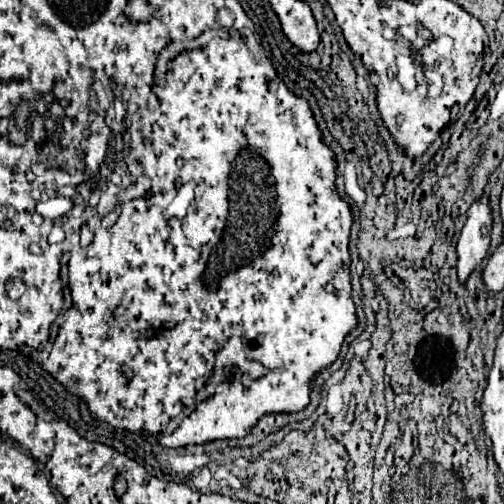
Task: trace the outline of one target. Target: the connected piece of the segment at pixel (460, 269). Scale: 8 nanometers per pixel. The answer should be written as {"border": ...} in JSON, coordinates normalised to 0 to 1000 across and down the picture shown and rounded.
{"border":[[[962,381],[927,421],[927,440],[915,456],[907,480],[907,544],[911,556],[923,560],[931,544],[954,524],[970,496],[970,464],[974,464],[974,413],[970,385]]]}

